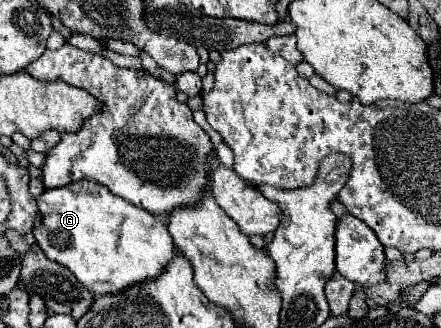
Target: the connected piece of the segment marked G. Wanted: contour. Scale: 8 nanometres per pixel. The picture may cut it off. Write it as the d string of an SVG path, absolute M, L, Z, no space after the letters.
M92 180L46 189L36 204L38 214L32 230L36 244L50 260L66 266L92 294L120 292L130 284L154 278L176 252L166 224L158 216L114 196Z

